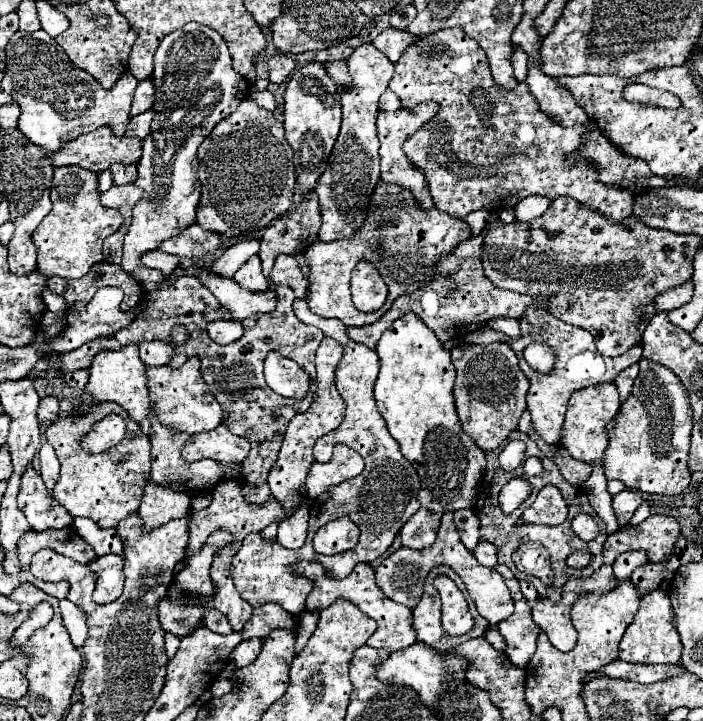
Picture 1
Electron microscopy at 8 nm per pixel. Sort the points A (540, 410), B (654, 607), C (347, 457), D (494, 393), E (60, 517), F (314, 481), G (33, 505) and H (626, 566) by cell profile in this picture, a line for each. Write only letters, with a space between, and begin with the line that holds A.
A
B
C F
D
E G
H

